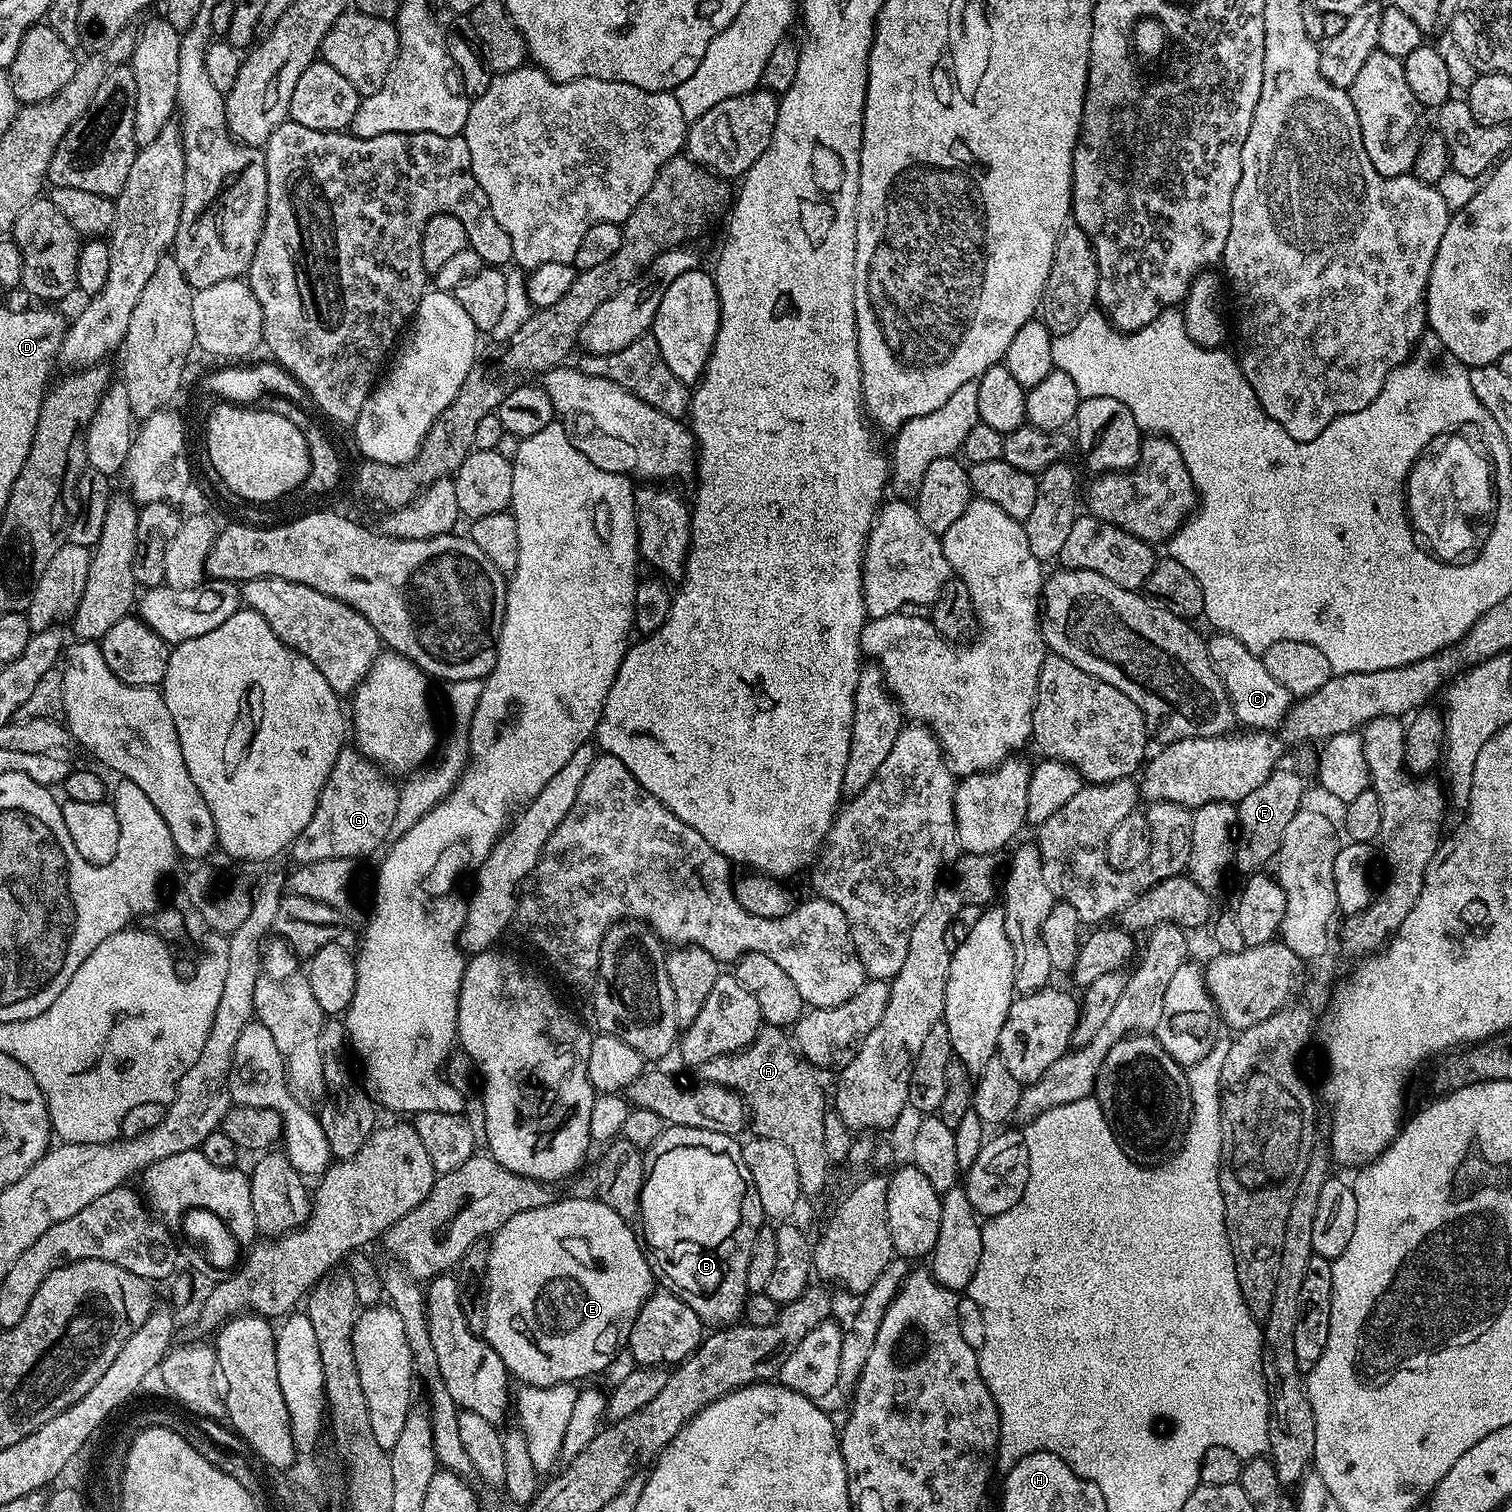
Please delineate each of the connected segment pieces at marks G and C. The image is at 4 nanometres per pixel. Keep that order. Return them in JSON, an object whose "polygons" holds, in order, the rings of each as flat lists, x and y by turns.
{"polygons":[[[355,747,341,748,338,758,334,758,334,770,330,770,330,778,326,778,326,786,320,791,314,818,306,822,306,830,290,846,295,863,326,862,329,858,356,862,359,856,379,853,392,836,400,801,400,788,387,779,391,780,384,769,367,760]],[[1212,634,1207,637,1208,653,1216,672,1222,678,1224,689,1232,703,1237,721,1248,730,1276,730,1283,725,1288,709,1292,707,1294,698,1279,684,1270,670,1266,670,1263,659,1257,653,1246,650,1238,638,1223,634]]]}

